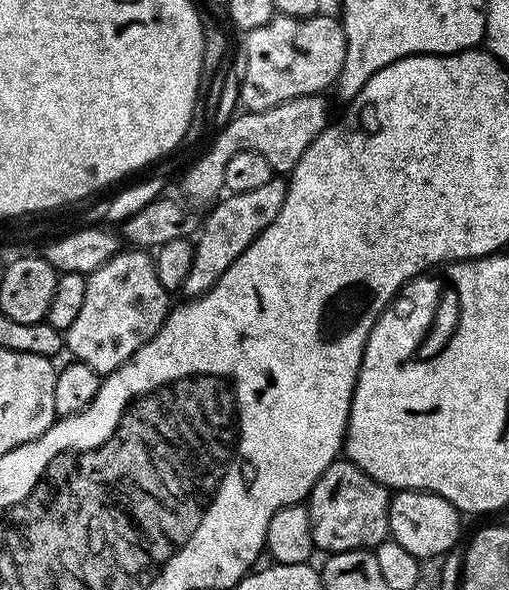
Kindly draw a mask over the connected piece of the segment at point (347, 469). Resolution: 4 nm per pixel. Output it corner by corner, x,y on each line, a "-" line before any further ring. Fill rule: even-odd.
347,458
334,460
315,482
307,497
314,545
322,553
346,552
363,548
376,549
389,536
390,489
372,480

